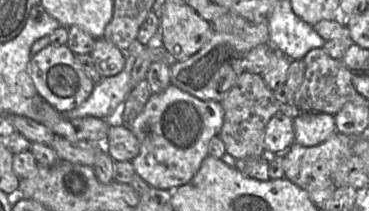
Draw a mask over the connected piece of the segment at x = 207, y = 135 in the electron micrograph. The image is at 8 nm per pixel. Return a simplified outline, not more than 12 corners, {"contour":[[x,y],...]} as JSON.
{"contour":[[170,84],[128,127],[150,187],[188,183],[224,109]]}

